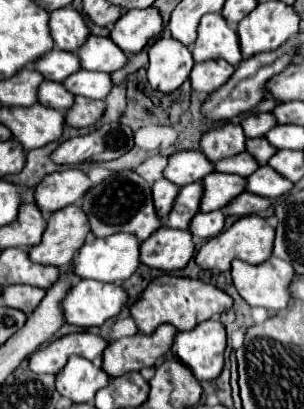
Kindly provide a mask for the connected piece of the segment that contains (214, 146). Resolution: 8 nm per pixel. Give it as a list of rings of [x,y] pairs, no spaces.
[[[222,122],[204,132],[200,138],[200,150],[210,162],[216,162],[220,158],[244,152],[244,140],[246,136],[240,124]]]

